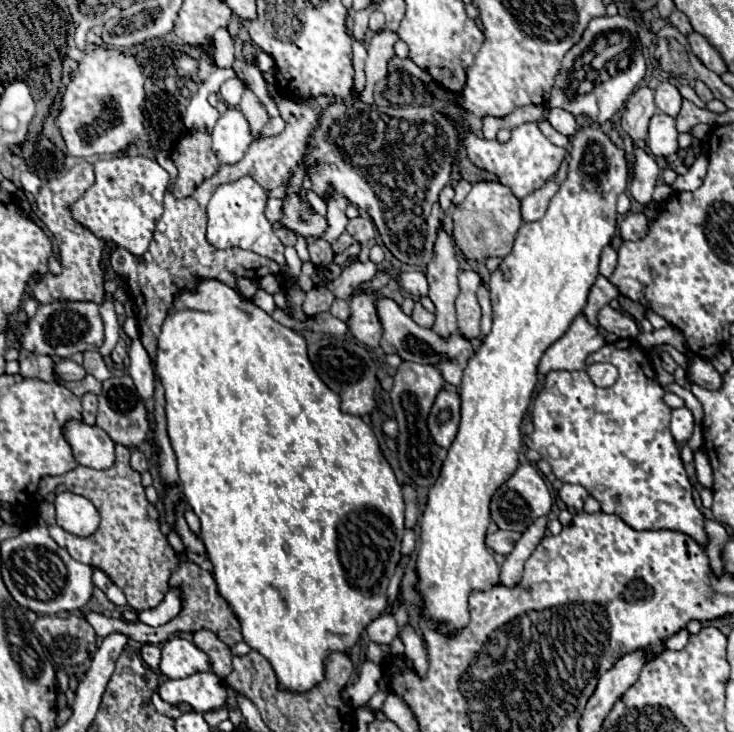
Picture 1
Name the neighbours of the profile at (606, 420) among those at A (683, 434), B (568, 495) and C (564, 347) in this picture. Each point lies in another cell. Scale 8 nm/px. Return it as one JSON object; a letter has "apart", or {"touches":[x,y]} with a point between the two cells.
{"A":{"touches":[670,430]},"B":{"touches":[580,485]},"C":{"touches":[563,369]}}

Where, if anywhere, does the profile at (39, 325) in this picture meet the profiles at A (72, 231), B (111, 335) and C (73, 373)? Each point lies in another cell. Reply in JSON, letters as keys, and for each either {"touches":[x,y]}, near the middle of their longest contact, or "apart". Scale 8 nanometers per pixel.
{"A":{"touches":[70,301]},"B":{"touches":[103,327]},"C":{"touches":[62,358]}}

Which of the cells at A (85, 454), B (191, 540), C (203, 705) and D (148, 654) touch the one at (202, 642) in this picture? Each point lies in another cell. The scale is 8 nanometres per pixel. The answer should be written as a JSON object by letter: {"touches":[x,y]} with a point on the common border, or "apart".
{"A":"apart","B":"apart","C":{"touches":[216,675]},"D":"apart"}

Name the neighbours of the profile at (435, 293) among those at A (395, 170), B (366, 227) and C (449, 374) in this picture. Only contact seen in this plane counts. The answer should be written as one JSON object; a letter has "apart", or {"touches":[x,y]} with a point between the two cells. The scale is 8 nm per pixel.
{"A":{"touches":[433,244]},"B":"apart","C":{"touches":[440,335]}}

